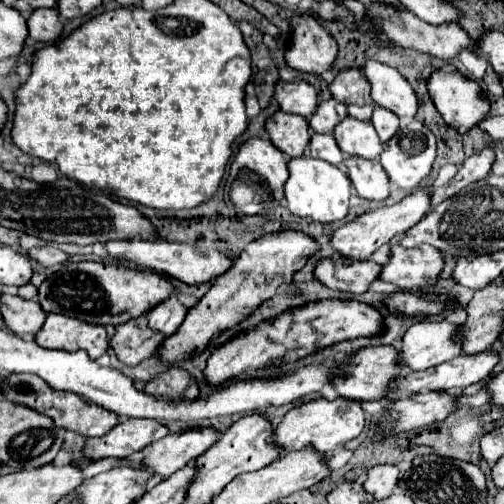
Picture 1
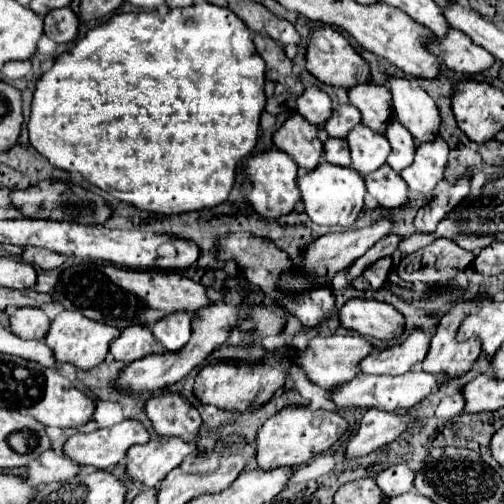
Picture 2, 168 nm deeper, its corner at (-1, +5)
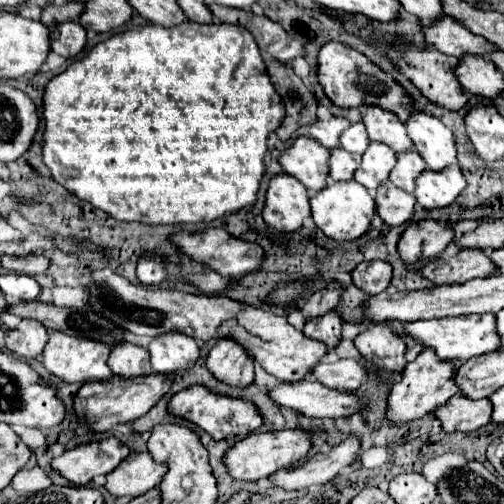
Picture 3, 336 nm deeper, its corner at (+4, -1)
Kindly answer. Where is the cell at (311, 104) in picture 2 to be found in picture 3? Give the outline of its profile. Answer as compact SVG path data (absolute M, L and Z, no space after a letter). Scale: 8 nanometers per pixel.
M332 117L330 121L316 121L310 129L310 135L322 143L326 149L338 149L340 143L340 135L342 131L346 131L346 127L350 127L350 121L346 121L344 117Z

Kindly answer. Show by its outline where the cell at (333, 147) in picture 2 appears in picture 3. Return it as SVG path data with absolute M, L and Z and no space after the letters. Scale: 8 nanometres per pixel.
M334 149L330 157L330 177L334 181L354 179L354 171L358 169L360 161L362 161L362 155L354 155L344 149Z

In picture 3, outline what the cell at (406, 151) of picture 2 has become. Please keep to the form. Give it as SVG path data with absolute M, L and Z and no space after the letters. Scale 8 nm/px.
M408 151L408 153L402 153L398 155L398 165L394 167L394 171L390 173L390 181L408 191L408 193L414 193L414 187L416 187L416 179L418 175L422 175L422 171L426 171L426 163L424 159L418 155L418 151Z

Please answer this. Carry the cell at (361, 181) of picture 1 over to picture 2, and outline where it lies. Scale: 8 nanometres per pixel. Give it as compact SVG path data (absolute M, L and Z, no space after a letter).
M387 163L381 165L375 173L365 173L363 181L367 193L379 201L379 205L395 209L407 201L407 185Z

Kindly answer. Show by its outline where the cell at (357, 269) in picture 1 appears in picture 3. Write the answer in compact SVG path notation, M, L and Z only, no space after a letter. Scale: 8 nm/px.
M364 261L352 271L352 281L368 295L382 293L392 279L392 267L386 261Z

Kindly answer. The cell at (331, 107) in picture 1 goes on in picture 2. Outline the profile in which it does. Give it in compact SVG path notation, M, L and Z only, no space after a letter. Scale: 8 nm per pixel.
M337 105L335 113L331 115L331 121L327 121L325 131L329 137L347 137L349 129L361 121L361 113L353 105Z

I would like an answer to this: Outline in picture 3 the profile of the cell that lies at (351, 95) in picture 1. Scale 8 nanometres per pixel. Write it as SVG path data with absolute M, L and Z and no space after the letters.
M368 107L362 119L372 141L386 143L396 153L406 153L414 149L414 143L408 137L404 123L396 115L390 115L390 111L384 111L380 107Z

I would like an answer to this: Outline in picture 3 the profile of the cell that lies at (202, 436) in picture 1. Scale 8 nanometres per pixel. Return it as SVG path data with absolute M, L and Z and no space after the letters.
M130 453L112 473L106 475L106 489L112 497L140 497L156 487L166 473L150 453Z

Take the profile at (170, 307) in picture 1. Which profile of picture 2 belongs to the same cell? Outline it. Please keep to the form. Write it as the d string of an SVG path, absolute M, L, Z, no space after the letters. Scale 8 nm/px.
M173 313L171 317L157 321L151 331L165 351L179 351L191 337L191 317L189 313Z

